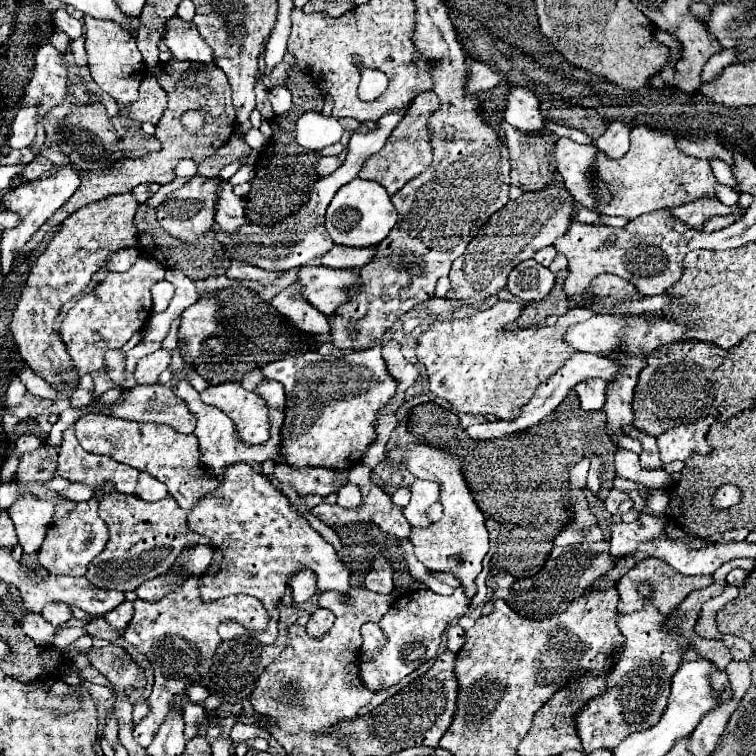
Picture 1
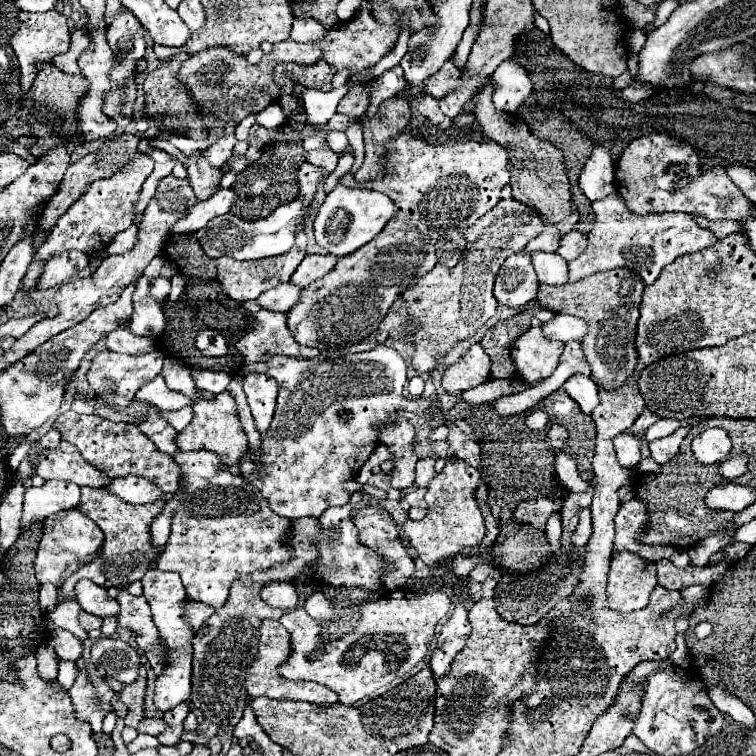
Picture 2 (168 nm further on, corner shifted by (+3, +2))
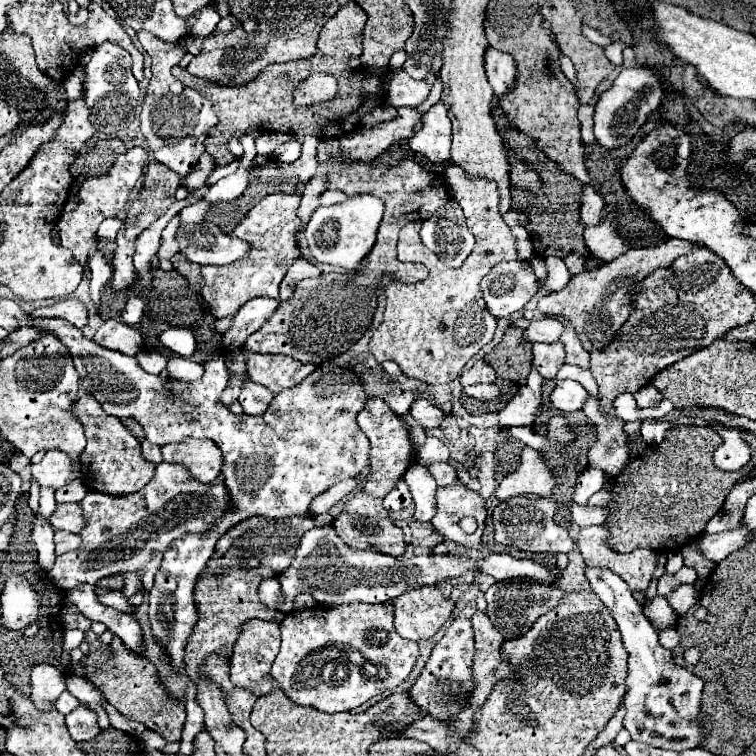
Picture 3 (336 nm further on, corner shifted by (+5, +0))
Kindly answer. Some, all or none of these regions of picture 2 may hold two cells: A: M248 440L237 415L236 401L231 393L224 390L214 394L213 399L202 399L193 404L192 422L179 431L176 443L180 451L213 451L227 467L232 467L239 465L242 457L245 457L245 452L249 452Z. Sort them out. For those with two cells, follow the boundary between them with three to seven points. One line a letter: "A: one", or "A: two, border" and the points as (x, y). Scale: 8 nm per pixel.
A: one

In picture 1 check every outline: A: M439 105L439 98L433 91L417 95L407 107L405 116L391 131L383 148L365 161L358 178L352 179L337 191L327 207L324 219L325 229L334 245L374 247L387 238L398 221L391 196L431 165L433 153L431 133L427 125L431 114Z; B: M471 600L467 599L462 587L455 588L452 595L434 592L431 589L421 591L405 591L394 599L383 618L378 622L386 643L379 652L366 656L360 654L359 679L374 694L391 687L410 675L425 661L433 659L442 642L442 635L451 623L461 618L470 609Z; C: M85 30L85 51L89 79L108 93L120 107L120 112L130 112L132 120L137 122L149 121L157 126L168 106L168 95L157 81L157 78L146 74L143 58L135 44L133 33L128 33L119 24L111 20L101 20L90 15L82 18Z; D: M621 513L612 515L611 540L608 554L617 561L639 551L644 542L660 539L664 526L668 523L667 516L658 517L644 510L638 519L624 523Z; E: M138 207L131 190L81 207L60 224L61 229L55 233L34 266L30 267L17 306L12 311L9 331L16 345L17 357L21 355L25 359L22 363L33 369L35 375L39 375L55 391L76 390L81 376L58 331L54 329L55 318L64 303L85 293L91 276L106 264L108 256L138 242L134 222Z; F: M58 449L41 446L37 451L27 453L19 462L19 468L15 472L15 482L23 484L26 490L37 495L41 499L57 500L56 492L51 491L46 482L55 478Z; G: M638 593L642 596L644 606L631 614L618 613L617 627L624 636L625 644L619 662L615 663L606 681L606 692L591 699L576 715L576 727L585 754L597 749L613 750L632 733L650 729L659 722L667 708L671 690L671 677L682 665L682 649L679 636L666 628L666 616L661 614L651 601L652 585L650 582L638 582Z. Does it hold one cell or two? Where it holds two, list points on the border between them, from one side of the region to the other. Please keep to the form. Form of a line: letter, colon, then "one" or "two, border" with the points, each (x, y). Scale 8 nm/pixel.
A: two, border (357, 178), (375, 180), (390, 196)
B: one
C: two, border (147, 75), (138, 86), (138, 97), (127, 104), (119, 106)
D: one
E: one
F: one
G: one

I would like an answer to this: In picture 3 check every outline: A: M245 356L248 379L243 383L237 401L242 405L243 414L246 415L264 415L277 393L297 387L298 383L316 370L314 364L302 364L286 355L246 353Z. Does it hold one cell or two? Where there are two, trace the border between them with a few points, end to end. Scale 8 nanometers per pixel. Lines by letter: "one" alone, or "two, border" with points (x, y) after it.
A: two, border (248, 379), (261, 384), (274, 395)

